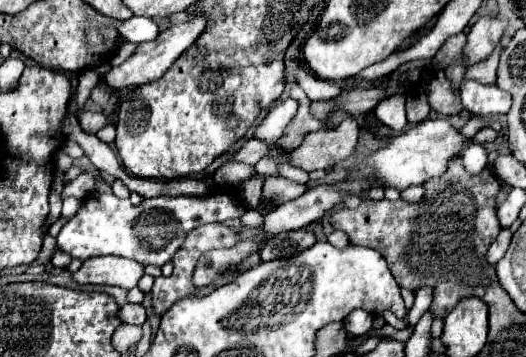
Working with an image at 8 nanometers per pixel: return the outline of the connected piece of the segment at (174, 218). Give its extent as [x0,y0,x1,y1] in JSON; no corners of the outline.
[56,191,246,267]

